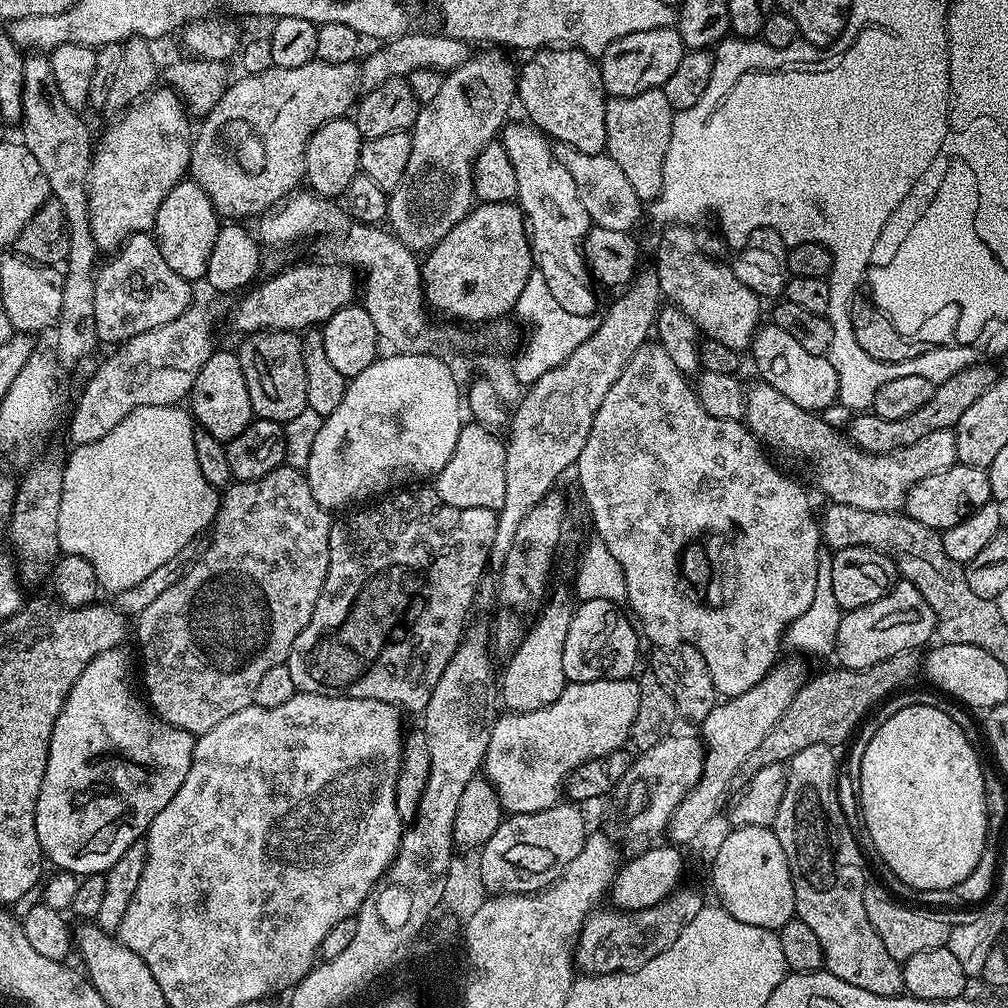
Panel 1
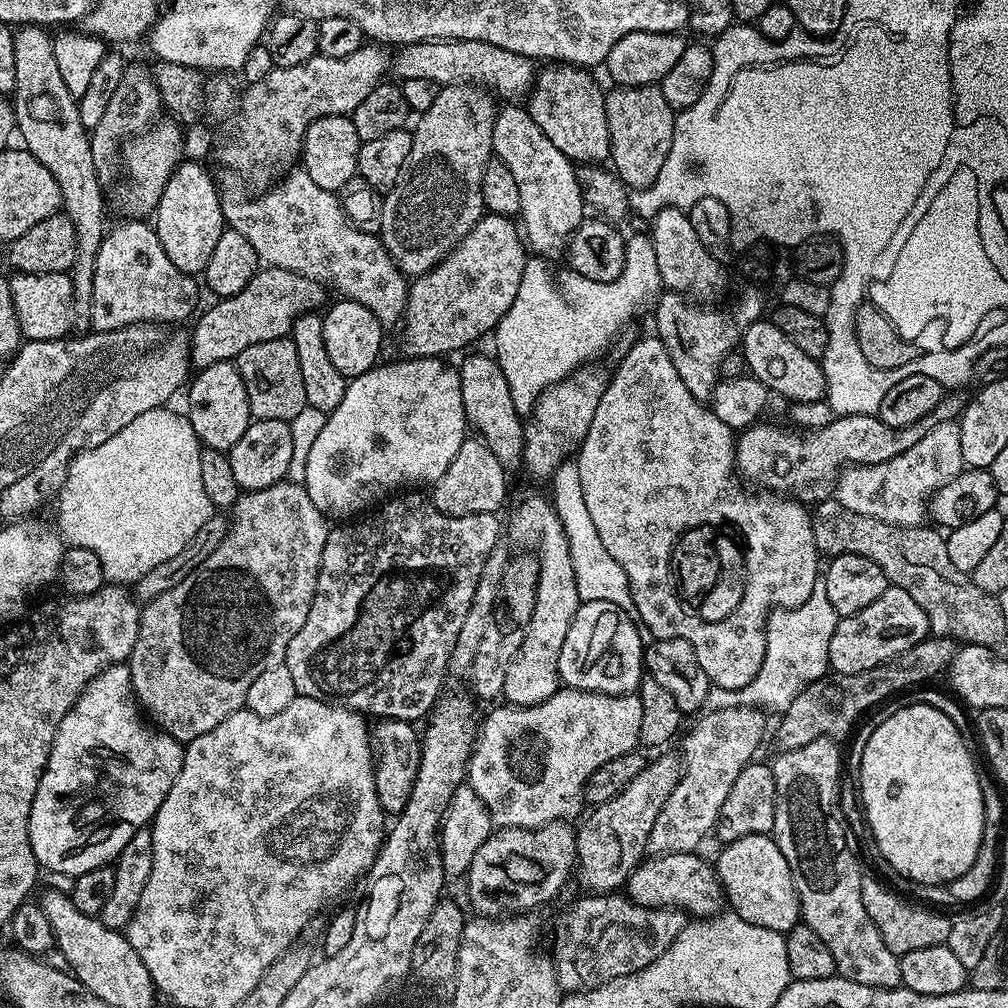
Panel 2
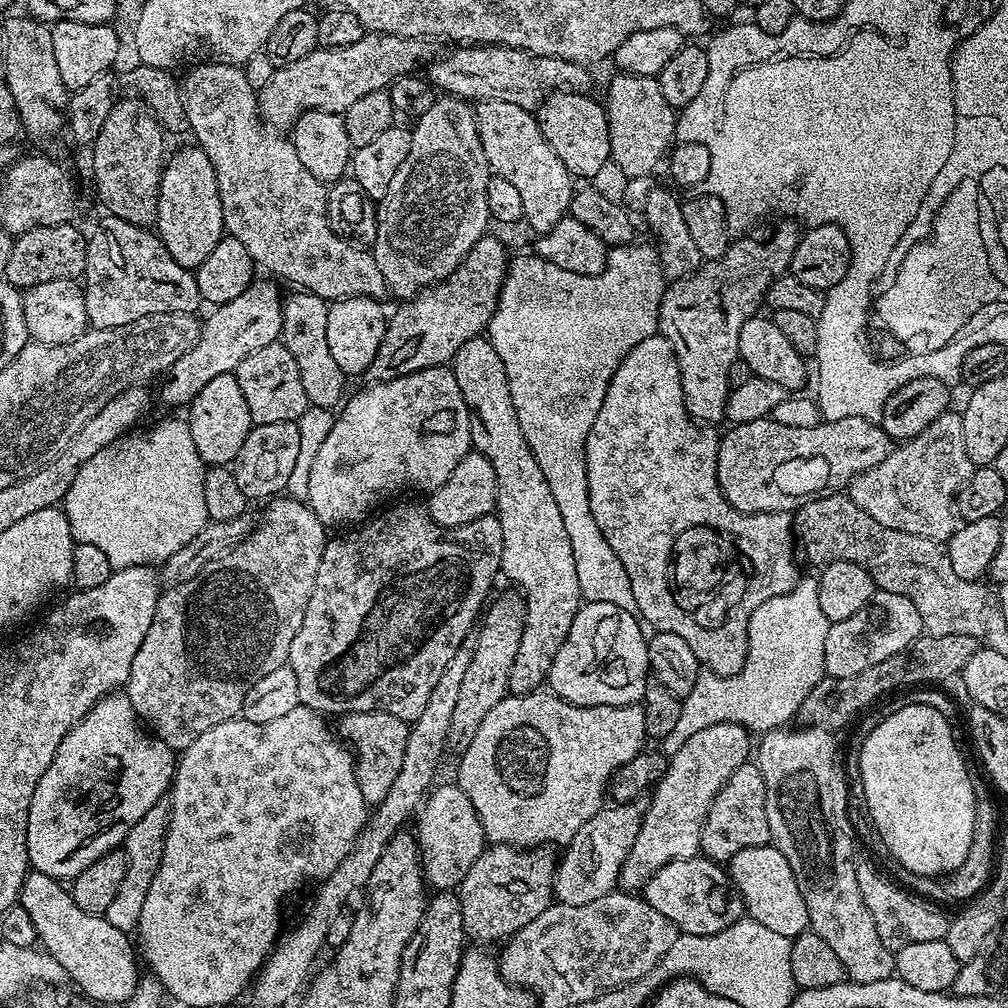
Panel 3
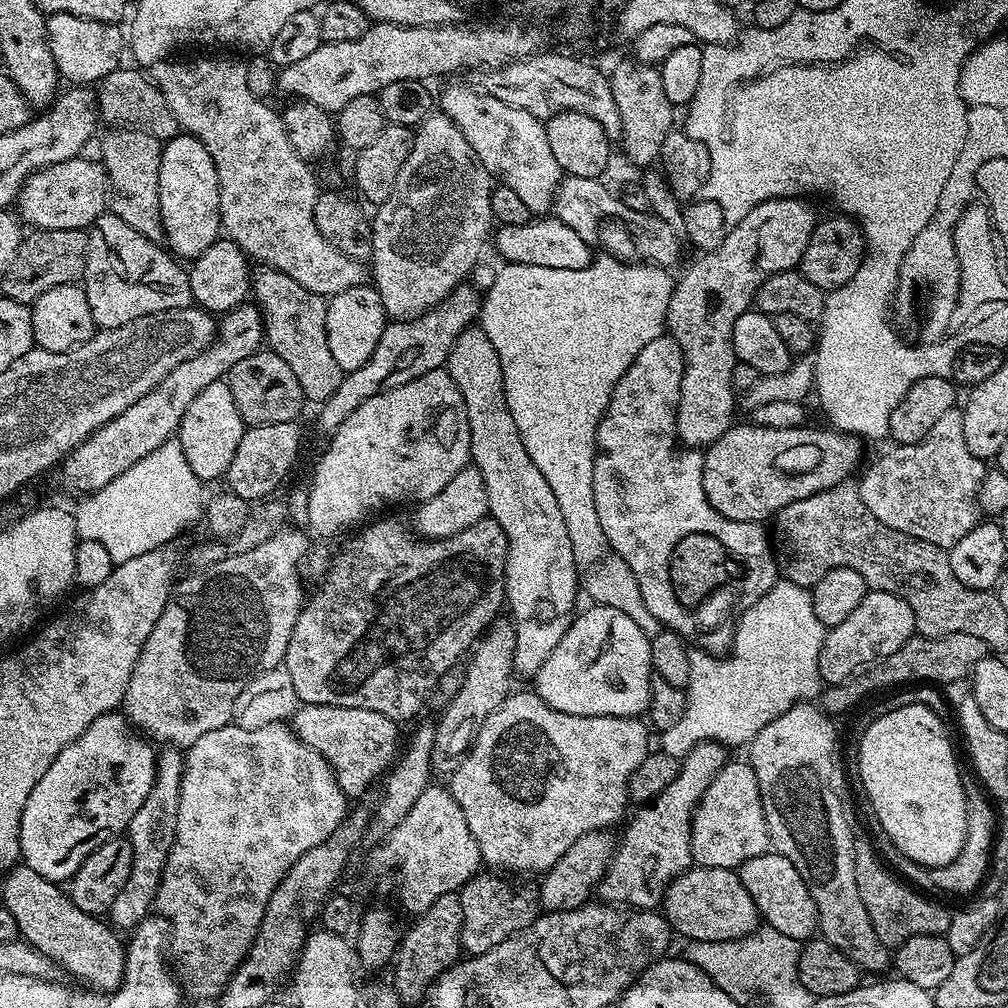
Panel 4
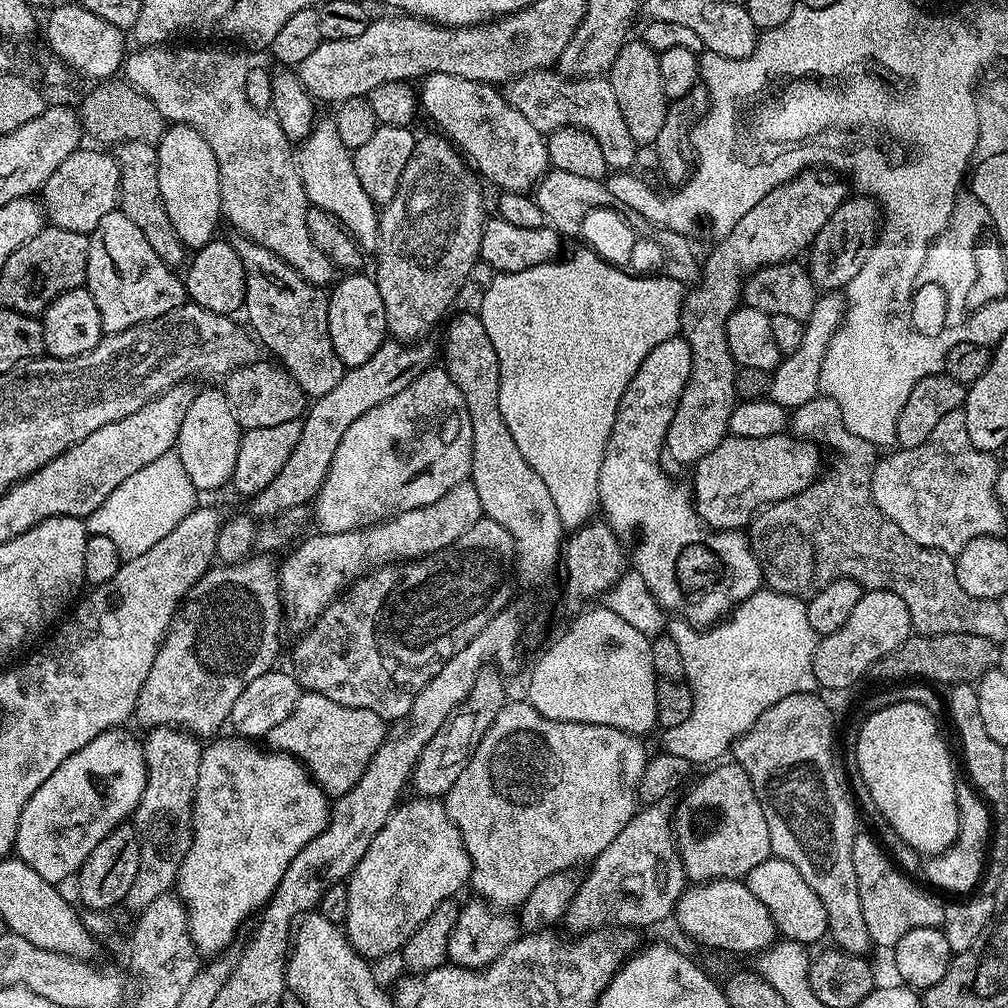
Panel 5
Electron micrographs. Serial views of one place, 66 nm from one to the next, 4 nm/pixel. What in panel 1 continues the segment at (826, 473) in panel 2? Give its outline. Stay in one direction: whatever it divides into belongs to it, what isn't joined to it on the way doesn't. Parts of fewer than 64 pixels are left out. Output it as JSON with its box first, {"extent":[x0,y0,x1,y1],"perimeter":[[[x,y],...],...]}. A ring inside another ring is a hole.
{"extent":[846,362,998,454],"perimeter":[[[977,362],[969,366],[966,370],[958,370],[954,378],[946,378],[946,382],[936,385],[934,394],[926,406],[914,410],[914,414],[906,414],[906,418],[882,418],[875,412],[868,410],[863,414],[853,415],[851,424],[846,428],[846,435],[856,447],[870,454],[886,454],[894,450],[902,450],[906,446],[914,446],[926,434],[934,434],[938,430],[955,429],[958,418],[994,386],[998,378],[998,372],[995,367],[992,368],[983,362]]]}

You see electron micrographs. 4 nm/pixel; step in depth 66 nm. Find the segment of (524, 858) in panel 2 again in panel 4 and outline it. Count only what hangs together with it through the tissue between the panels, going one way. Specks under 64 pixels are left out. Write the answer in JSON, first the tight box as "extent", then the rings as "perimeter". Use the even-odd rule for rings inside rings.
{"extent":[459,875,538,956],"perimeter":[[[484,875],[473,876],[459,891],[462,902],[460,947],[465,953],[472,956],[481,956],[486,950],[498,946],[498,942],[510,938],[526,926],[530,926],[538,915],[538,904],[534,899],[533,889],[531,892],[528,888],[507,888],[496,877],[499,875]]]}

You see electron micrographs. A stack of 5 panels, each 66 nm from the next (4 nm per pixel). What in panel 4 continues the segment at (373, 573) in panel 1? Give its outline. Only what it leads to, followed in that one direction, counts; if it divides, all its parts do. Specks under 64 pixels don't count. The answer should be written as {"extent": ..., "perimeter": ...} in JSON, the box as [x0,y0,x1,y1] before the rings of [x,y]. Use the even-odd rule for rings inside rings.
{"extent":[282,518,508,722],"perimeter":[[[491,518],[474,522],[470,530],[462,530],[462,534],[454,534],[445,540],[418,538],[417,533],[409,525],[408,529],[400,520],[375,520],[373,519],[371,523],[364,526],[369,526],[369,528],[361,527],[355,533],[357,536],[337,554],[336,565],[333,566],[332,573],[325,578],[324,585],[313,596],[311,593],[310,599],[301,608],[300,617],[290,634],[290,642],[286,646],[282,666],[290,674],[290,682],[294,682],[296,698],[300,704],[350,706],[362,710],[374,710],[378,714],[386,714],[386,718],[403,722],[419,714],[420,707],[427,702],[428,695],[432,692],[432,687],[435,689],[441,678],[457,667],[456,659],[464,651],[465,655],[475,645],[476,641],[484,635],[488,625],[501,613],[500,607],[502,609],[505,607],[504,571],[506,570],[508,543],[502,526],[498,526],[498,522]]]}

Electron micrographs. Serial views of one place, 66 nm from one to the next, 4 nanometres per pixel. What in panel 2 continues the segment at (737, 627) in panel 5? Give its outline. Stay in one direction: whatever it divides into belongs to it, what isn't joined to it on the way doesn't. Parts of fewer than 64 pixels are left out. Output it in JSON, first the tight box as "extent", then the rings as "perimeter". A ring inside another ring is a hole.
{"extent":[708,575,839,714],"perimeter":[[[818,575],[810,598],[796,608],[778,608],[765,621],[765,643],[762,666],[746,686],[738,690],[711,687],[708,691],[709,709],[755,707],[782,714],[808,685],[829,671],[830,639],[837,629],[839,616],[827,597],[826,580]]]}

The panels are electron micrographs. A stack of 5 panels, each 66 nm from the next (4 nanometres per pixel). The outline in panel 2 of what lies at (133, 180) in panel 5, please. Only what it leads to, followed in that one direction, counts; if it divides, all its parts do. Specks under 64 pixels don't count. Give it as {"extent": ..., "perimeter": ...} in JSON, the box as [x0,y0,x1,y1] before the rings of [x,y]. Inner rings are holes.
{"extent":[90,63,161,186],"perimeter":[[[129,63],[122,74],[122,82],[118,82],[109,104],[106,105],[106,114],[102,114],[98,126],[90,130],[90,154],[94,154],[94,170],[101,185],[112,186],[117,183],[122,172],[124,144],[133,136],[147,132],[161,112],[160,95],[152,81],[151,71],[140,64]]]}

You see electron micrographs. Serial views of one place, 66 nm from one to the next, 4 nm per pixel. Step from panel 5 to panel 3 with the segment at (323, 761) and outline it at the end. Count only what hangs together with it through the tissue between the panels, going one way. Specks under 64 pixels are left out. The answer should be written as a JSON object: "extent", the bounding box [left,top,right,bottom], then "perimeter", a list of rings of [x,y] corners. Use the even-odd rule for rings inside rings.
{"extent":[338,712,409,806],"perimeter":[[[349,712],[339,720],[338,736],[346,742],[354,757],[358,790],[362,790],[362,798],[370,806],[380,804],[390,790],[390,782],[394,782],[398,774],[402,754],[406,754],[409,721],[385,712]]]}

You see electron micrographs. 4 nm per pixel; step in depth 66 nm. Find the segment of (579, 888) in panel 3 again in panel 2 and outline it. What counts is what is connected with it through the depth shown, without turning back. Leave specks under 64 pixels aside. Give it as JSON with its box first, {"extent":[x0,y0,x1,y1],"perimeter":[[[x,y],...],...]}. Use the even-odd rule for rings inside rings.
{"extent":[575,756,682,894],"perimeter":[[[660,756],[657,760],[649,759],[642,774],[626,786],[614,798],[604,804],[595,805],[579,821],[576,834],[575,875],[580,875],[580,884],[592,894],[612,894],[615,888],[623,889],[628,876],[637,864],[645,859],[650,826],[658,818],[658,810],[666,804],[670,790],[680,780],[682,764],[672,756]],[[589,815],[589,816],[588,816]],[[588,816],[588,817],[587,817]],[[585,819],[585,820],[584,820]],[[584,820],[584,821],[583,821]]]}

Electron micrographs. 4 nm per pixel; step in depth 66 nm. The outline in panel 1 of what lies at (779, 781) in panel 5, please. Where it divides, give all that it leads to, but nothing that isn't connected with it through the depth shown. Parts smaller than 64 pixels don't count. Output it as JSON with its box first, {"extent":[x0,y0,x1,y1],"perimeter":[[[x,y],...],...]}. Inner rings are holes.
{"extent":[774,744,904,996],"perimeter":[[[827,744],[806,746],[806,750],[798,750],[798,754],[794,754],[786,764],[786,794],[782,794],[782,806],[778,806],[774,831],[778,842],[782,842],[782,850],[786,850],[786,862],[794,882],[796,916],[806,922],[806,926],[814,930],[818,942],[822,942],[826,971],[842,978],[842,982],[850,982],[850,986],[862,986],[862,990],[870,990],[879,996],[898,996],[904,992],[904,969],[901,961],[890,958],[886,946],[882,946],[882,938],[878,938],[878,930],[874,930],[874,926],[870,926],[870,918],[866,918],[866,861],[858,842],[854,842],[853,825],[850,820],[848,824],[844,817],[845,805],[838,802],[838,756],[836,760],[832,752],[835,751]]]}

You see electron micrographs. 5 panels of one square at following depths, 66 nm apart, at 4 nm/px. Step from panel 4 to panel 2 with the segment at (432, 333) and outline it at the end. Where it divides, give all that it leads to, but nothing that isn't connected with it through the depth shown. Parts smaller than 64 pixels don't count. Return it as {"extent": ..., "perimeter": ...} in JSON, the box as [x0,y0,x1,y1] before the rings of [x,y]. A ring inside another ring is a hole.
{"extent":[398,216,525,358],"perimeter":[[[481,216],[466,238],[459,240],[429,272],[409,283],[408,303],[398,328],[399,355],[444,358],[449,355],[447,352],[456,352],[482,339],[487,332],[495,333],[500,317],[514,302],[525,259],[525,241],[509,217]]]}

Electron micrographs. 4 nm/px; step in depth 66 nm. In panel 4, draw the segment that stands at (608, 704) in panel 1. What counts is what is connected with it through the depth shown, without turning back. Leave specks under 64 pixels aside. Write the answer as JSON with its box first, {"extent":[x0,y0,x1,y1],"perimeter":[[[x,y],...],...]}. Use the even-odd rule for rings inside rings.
{"extent":[450,690,649,874],"perimeter":[[[535,690],[509,694],[482,722],[476,741],[450,776],[452,797],[466,814],[481,861],[492,870],[509,868],[512,872],[543,874],[582,834],[611,829],[611,824],[619,822],[624,807],[629,807],[628,779],[648,757],[648,732],[649,725],[634,716],[562,714],[562,710],[554,710],[540,699]]]}

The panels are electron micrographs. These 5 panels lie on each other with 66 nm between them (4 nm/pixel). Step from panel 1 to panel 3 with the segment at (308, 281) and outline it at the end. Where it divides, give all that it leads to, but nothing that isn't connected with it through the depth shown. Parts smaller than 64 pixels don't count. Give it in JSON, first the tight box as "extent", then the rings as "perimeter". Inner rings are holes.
{"extent":[160,279,284,406],"perimeter":[[[253,279],[252,284],[246,286],[246,290],[242,290],[242,294],[238,294],[238,298],[230,298],[230,302],[215,305],[211,309],[212,313],[206,318],[203,317],[196,344],[190,346],[190,350],[186,350],[186,354],[182,354],[182,358],[178,358],[178,362],[174,362],[174,366],[168,369],[163,377],[164,385],[160,388],[162,403],[181,404],[181,406],[191,404],[192,399],[198,394],[198,390],[202,390],[202,386],[206,386],[206,382],[218,378],[218,374],[235,373],[238,362],[242,362],[242,358],[254,354],[254,350],[258,350],[262,346],[270,346],[280,340],[284,300],[282,295],[280,296],[279,286],[281,287],[281,285],[271,279],[268,280]]]}

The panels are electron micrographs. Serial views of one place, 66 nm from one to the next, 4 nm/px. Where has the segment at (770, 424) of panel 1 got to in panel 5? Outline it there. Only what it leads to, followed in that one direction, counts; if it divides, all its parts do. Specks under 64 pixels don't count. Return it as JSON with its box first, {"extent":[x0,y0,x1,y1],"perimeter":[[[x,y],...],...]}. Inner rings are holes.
{"extent":[872,408,1005,557],"perimeter":[[[963,408],[954,410],[934,426],[934,434],[917,448],[900,448],[887,453],[888,457],[877,459],[872,469],[872,500],[882,510],[906,538],[918,542],[924,548],[935,548],[947,556],[955,557],[974,538],[979,536],[1000,536],[1004,528],[1005,505],[996,497],[996,483],[1001,465],[996,464],[997,457],[983,452],[970,442],[966,434],[966,414]]]}

